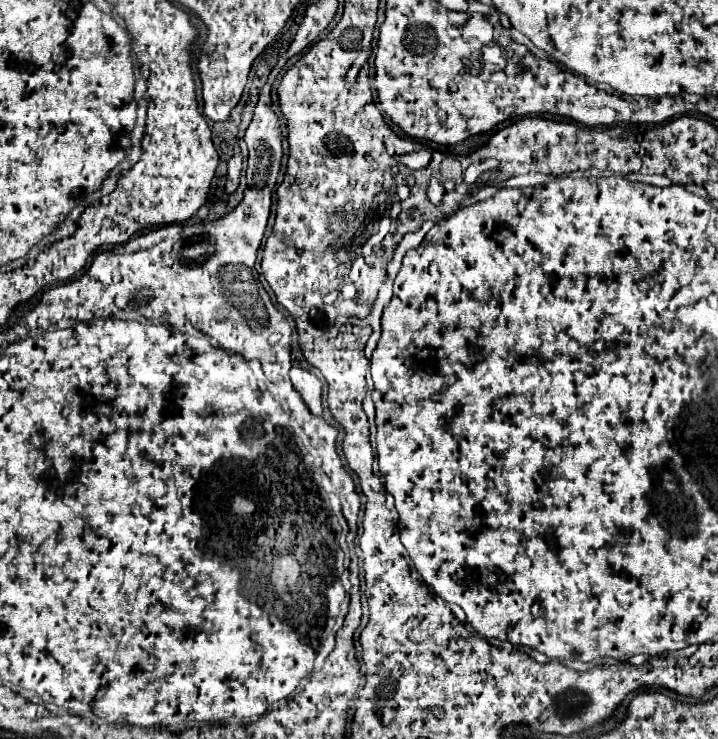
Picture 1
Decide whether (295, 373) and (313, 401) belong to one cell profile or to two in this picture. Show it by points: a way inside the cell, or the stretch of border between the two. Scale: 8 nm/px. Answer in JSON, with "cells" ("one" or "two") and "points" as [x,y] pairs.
{"cells":"one","points":[[307,386]]}

